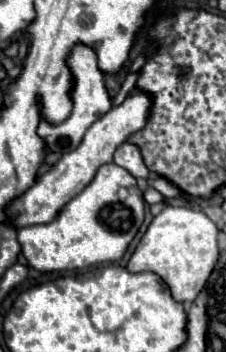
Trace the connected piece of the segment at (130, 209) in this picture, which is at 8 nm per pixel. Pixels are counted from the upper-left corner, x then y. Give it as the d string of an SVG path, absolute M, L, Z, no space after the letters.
M104 164L98 168L94 180L58 212L56 220L20 228L18 242L24 258L38 272L82 270L120 260L142 222L144 198L136 186L136 178L116 164Z

